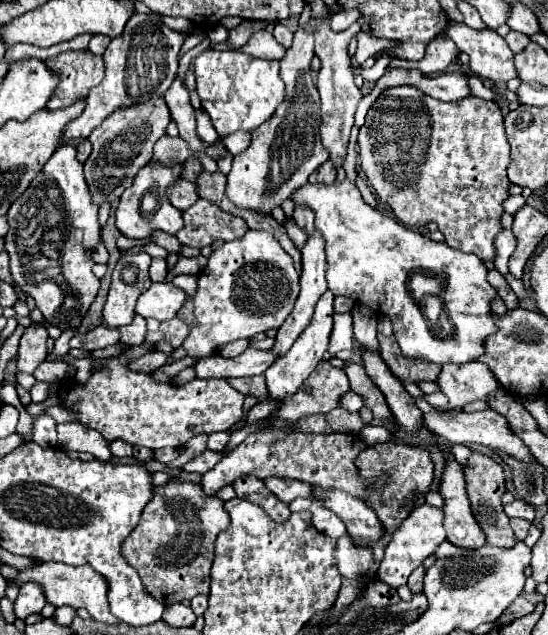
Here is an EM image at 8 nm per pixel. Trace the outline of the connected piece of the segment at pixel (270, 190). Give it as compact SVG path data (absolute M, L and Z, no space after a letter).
M309 19L307 27L299 27L293 39L293 45L287 49L287 53L283 55L281 63L281 75L283 75L283 83L285 83L285 91L287 91L287 99L279 105L279 111L275 111L275 115L271 119L267 119L267 123L263 123L263 127L257 127L251 133L251 145L233 157L233 169L227 175L227 197L237 205L237 207L245 207L245 209L253 209L253 211L261 211L261 213L271 213L271 209L275 205L279 205L285 197L291 197L295 189L303 187L303 183L307 183L307 177L329 159L329 151L325 151L321 137L319 137L319 123L321 123L321 115L319 115L319 91L313 83L311 73L311 57L313 57L313 29L323 23L323 19Z

